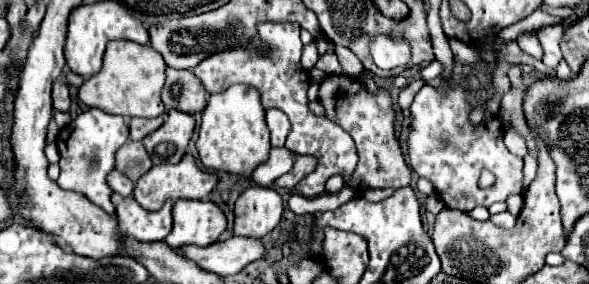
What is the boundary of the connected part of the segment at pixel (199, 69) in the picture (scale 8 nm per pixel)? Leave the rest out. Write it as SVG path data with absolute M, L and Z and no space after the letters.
M261 23L257 25L257 35L251 39L249 45L231 47L221 53L213 53L191 71L201 79L201 83L209 93L219 93L233 83L251 85L259 89L263 107L277 107L289 117L291 133L287 137L285 147L293 153L317 157L315 171L305 175L295 185L295 193L313 199L325 193L325 183L331 175L341 174L347 183L358 163L358 154L355 151L355 143L347 131L343 131L335 121L329 121L325 115L317 117L309 109L307 89L311 79L307 71L301 67L303 43L299 39L299 31L301 27L297 23L285 23L285 25Z

